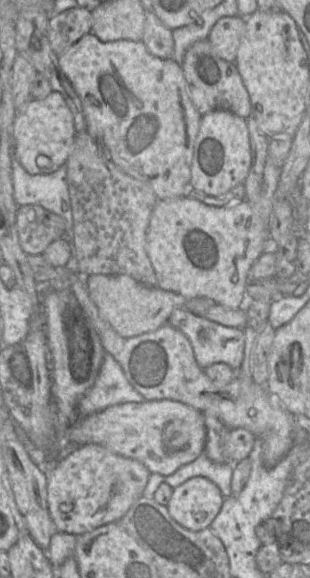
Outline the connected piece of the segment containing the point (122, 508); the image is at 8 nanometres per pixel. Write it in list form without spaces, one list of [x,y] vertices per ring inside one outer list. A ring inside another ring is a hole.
[[[90,443],[76,448],[46,471],[47,506],[55,530],[78,536],[118,522],[142,496],[150,474],[139,461],[120,456],[103,446]]]

